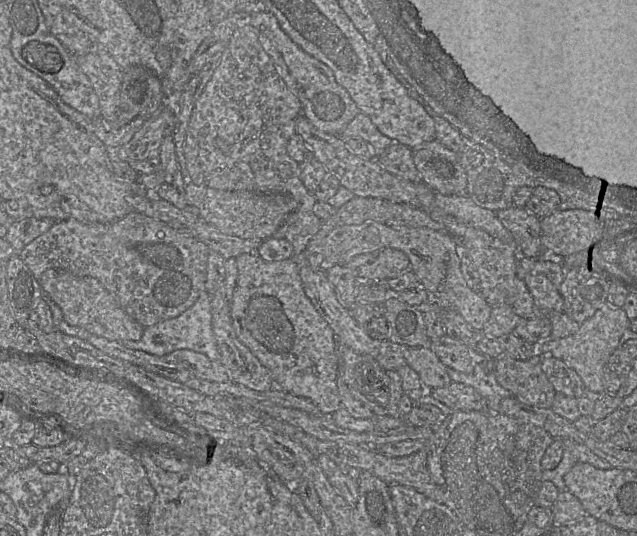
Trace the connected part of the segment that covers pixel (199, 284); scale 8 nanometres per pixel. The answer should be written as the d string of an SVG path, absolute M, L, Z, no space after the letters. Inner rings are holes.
M132 212L107 224L58 221L18 255L38 282L49 269L97 279L133 319L147 328L180 316L206 291L209 253L202 241Z

